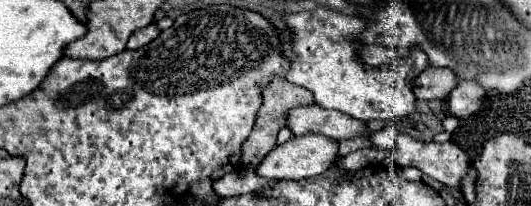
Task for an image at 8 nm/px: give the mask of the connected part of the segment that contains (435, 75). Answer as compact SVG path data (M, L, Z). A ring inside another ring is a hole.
M429 67L415 79L417 99L445 99L457 87L457 73L451 69Z

